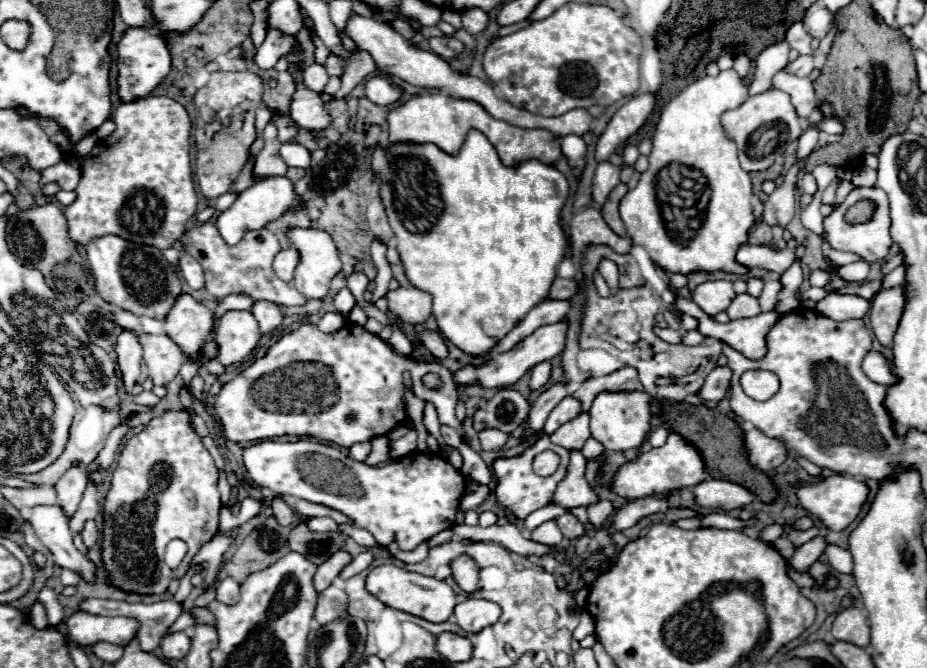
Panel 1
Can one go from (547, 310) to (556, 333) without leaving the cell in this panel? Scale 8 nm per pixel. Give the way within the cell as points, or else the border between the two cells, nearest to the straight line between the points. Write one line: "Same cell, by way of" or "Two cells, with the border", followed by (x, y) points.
Two cells, with the border (496, 353), (509, 351), (522, 339), (528, 338), (540, 327), (565, 320)

